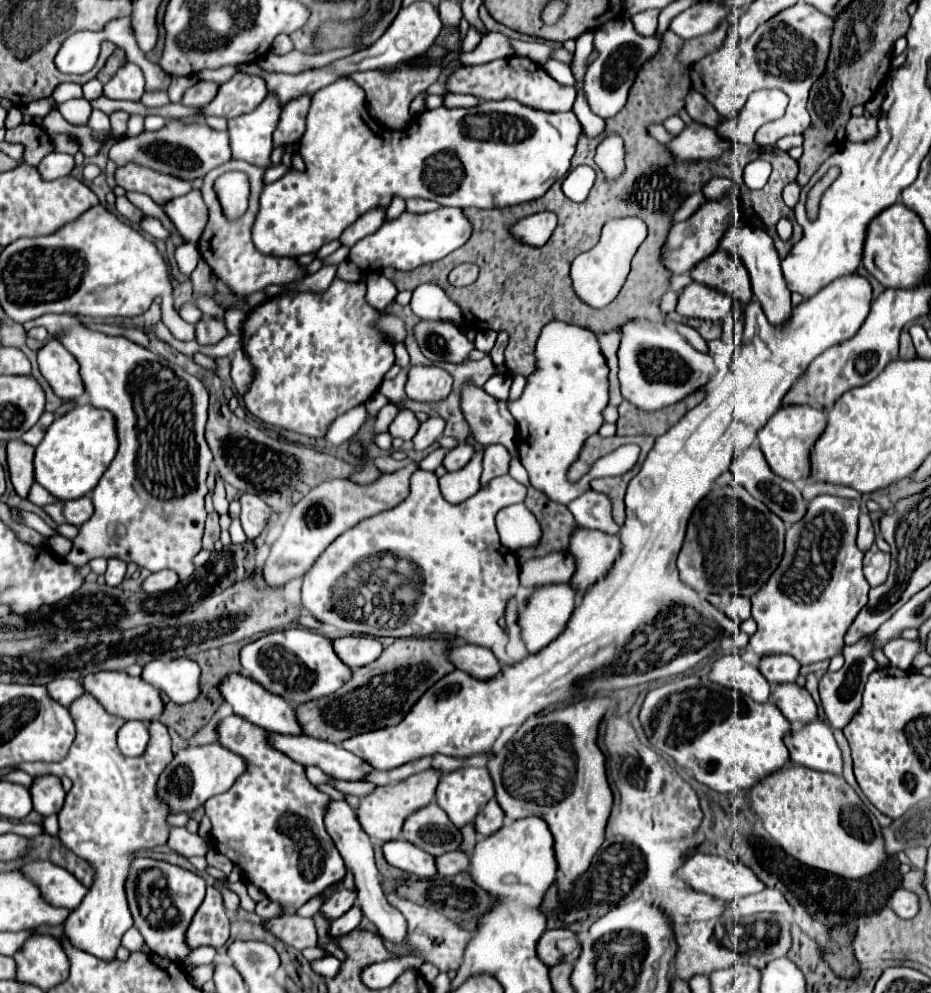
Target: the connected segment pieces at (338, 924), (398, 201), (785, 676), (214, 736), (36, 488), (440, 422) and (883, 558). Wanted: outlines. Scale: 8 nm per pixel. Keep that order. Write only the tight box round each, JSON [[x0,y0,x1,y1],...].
[[327,906,363,938],[385,196,405,221],[759,656,801,686],[189,712,220,746],[27,484,55,506],[413,414,445,450],[863,544,889,586]]

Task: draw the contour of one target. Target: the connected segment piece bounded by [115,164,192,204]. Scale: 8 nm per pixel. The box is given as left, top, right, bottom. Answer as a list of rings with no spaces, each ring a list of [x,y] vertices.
[[[127,164],[123,168],[117,168],[115,180],[121,188],[143,192],[151,196],[157,204],[163,204],[192,190],[192,186],[188,186],[188,182],[183,179],[143,168],[139,164]]]

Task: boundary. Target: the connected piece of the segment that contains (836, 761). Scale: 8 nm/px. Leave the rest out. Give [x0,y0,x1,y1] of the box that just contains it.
[783,720,841,774]

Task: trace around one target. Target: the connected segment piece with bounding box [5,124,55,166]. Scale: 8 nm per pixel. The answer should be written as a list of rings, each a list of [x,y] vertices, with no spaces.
[[[17,126],[13,130],[7,130],[5,134],[7,142],[19,142],[25,146],[25,162],[31,166],[37,166],[47,154],[55,150],[51,138],[47,132],[43,132],[41,126]]]

